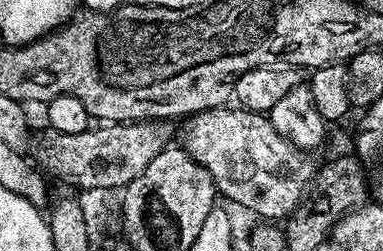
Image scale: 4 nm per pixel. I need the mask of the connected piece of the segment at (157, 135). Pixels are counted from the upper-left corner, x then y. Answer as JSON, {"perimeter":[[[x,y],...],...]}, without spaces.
{"perimeter":[[[141,120],[129,122],[127,124],[100,124],[95,128],[89,128],[86,132],[78,132],[74,136],[66,136],[62,132],[51,128],[44,128],[40,134],[40,139],[35,139],[36,158],[41,171],[53,174],[56,178],[61,178],[70,186],[77,186],[81,192],[89,190],[120,190],[131,184],[140,173],[173,141],[173,123],[168,120]]]}

